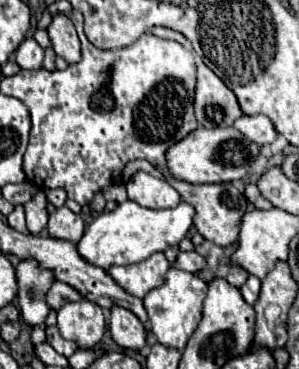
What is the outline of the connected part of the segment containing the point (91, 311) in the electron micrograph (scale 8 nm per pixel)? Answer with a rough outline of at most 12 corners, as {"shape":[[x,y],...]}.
{"shape":[[83,298],[57,310],[65,340],[93,350],[107,324],[101,306]]}

